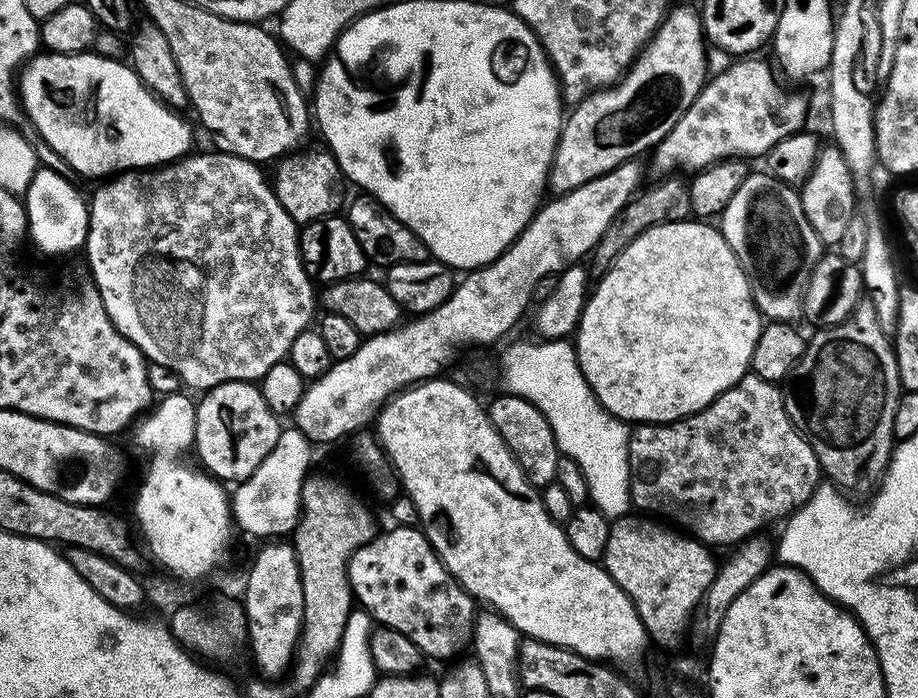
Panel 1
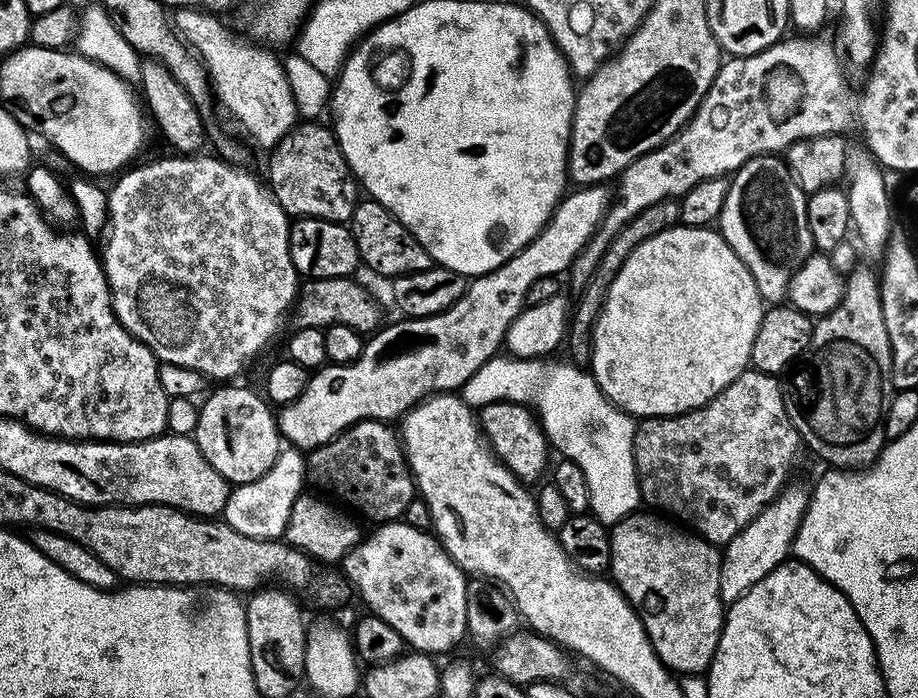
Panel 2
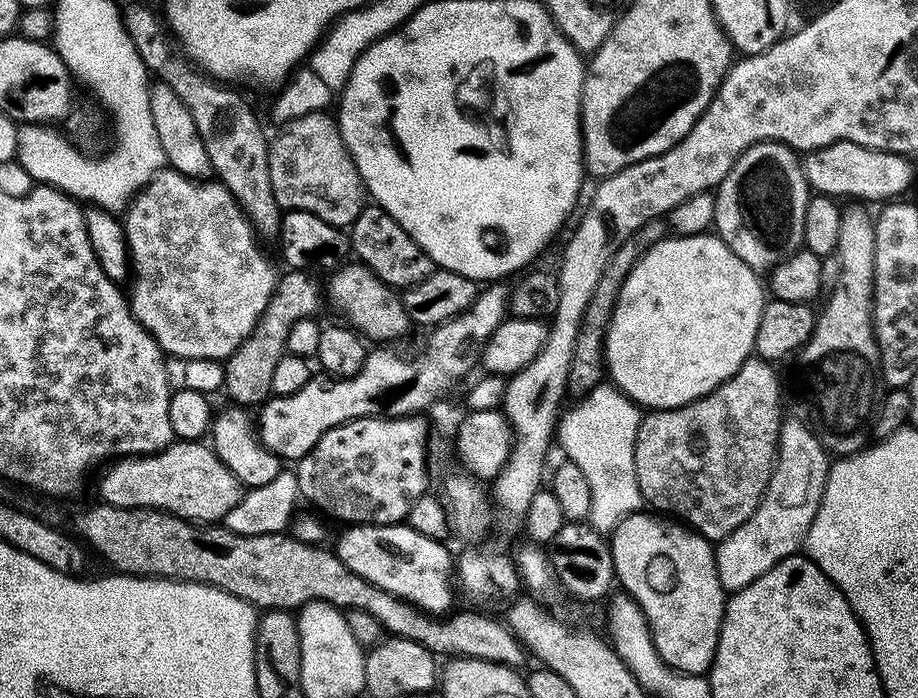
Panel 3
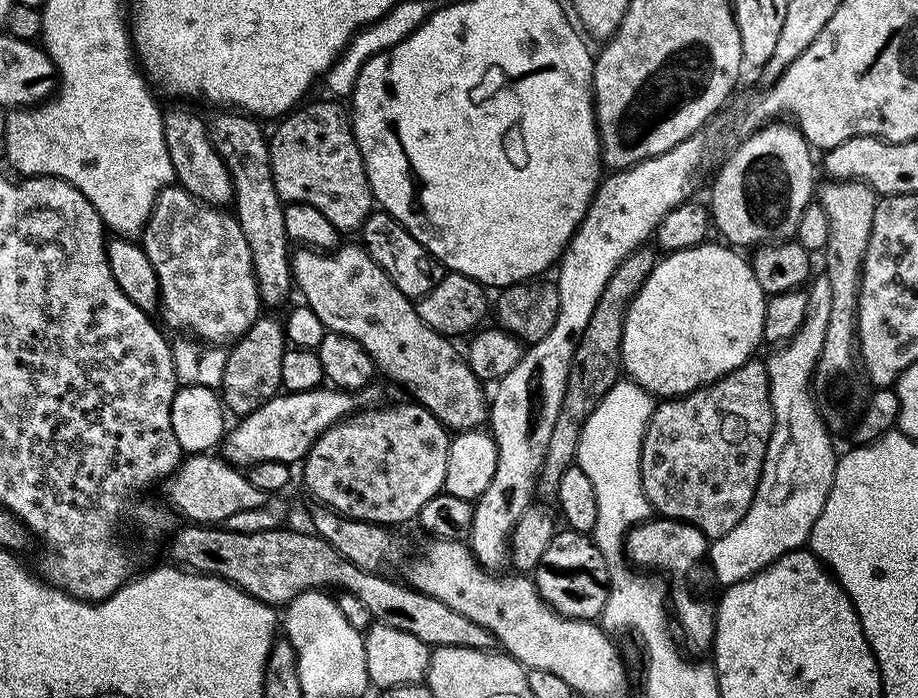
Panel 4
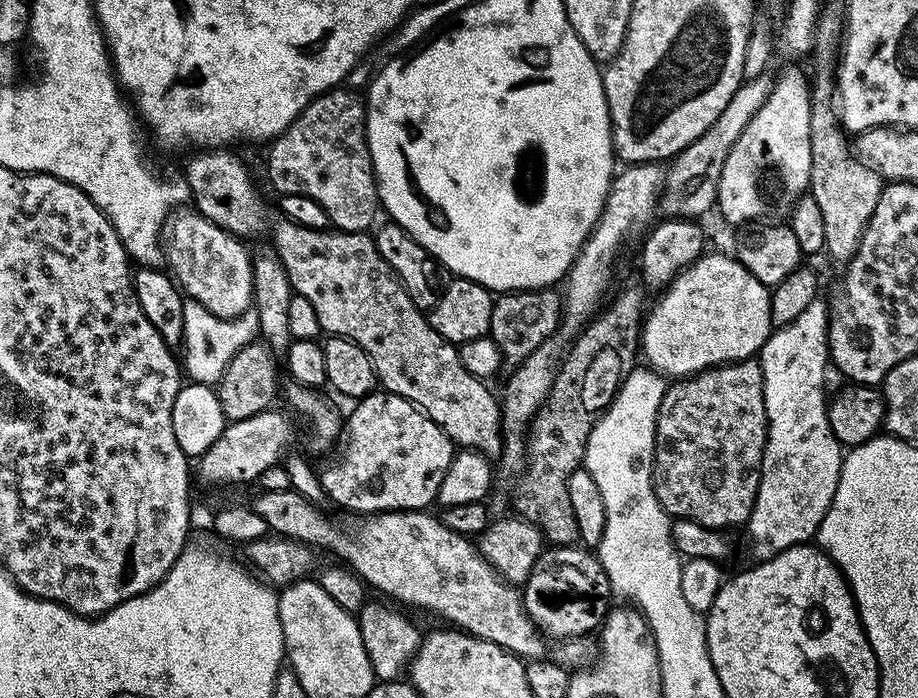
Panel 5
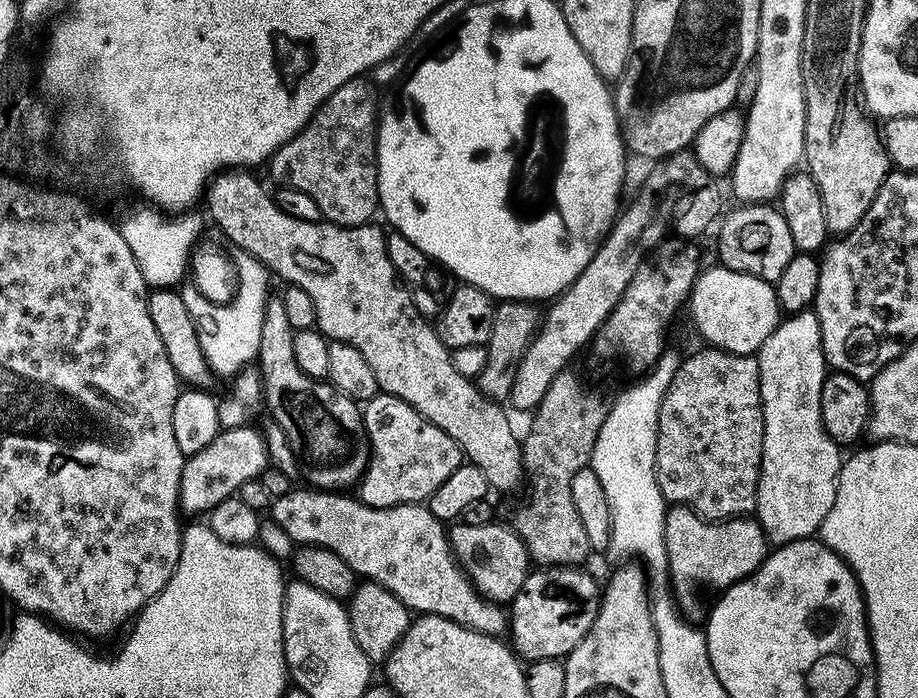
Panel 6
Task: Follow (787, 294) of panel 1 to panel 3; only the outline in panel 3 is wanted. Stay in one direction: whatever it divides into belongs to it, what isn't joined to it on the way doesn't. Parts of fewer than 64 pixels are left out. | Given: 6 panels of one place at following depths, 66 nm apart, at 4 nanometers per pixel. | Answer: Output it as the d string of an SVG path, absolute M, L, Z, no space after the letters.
M765 140L763 144L750 146L734 162L734 166L726 174L726 178L715 189L716 219L715 235L746 266L750 266L757 274L771 273L777 264L793 256L804 248L804 223L806 222L806 206L810 199L810 189L804 177L804 165L801 157L787 144L779 144L777 140Z

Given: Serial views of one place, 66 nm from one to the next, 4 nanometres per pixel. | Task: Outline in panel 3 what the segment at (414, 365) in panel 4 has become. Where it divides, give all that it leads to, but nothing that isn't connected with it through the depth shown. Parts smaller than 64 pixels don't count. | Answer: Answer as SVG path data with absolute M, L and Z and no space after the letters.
M345 262L327 277L326 294L338 311L346 316L347 323L361 336L372 342L396 342L410 329L410 321L404 309L403 299L388 285L359 262Z

